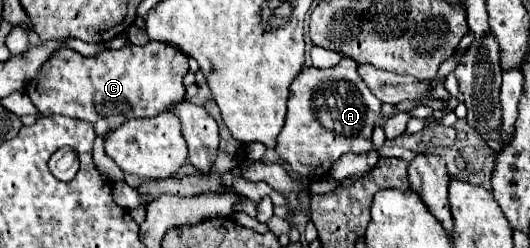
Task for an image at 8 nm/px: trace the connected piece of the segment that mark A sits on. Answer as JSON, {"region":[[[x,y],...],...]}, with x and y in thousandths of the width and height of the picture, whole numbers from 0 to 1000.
{"region":[[[645,238],[626,278],[581,270],[547,343],[540,504],[525,544],[521,617],[566,722],[608,714],[649,617],[694,617],[702,601],[698,552],[717,431],[721,407],[679,319],[664,238]]]}

